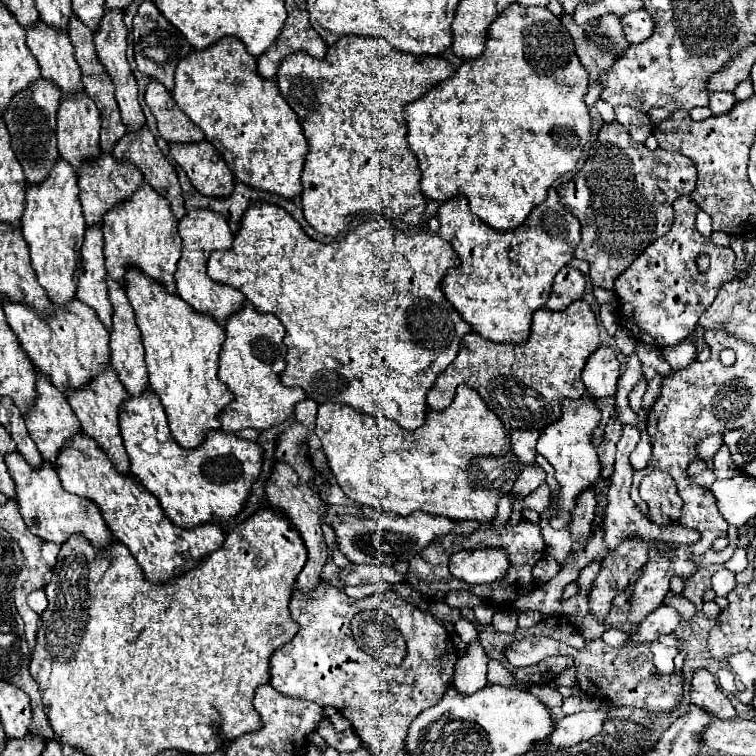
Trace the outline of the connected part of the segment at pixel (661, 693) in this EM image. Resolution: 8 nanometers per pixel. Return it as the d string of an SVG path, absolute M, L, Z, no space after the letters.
M595 640L577 650L573 658L577 668L577 686L593 698L651 712L669 712L679 706L683 698L683 672L659 674L647 648L611 648L603 640Z

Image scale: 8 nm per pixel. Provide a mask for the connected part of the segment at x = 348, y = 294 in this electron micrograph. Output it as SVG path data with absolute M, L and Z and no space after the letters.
M257 202L253 206L247 208L247 212L241 218L241 228L235 234L233 246L229 250L213 250L207 262L207 274L219 282L219 284L229 284L233 288L237 288L241 294L245 294L245 298L249 302L253 302L253 306L259 312L271 312L275 314L281 324L285 326L287 334L285 334L285 346L287 346L287 368L281 372L281 382L285 386L299 386L305 390L307 398L315 400L317 404L323 402L341 402L347 404L351 408L355 408L357 412L367 412L367 414L375 414L375 416L385 416L389 420L395 420L399 426L403 426L405 430L415 430L423 424L425 420L425 394L431 388L431 384L435 382L435 378L455 360L457 352L459 352L459 342L461 338L471 332L471 326L461 318L461 314L447 302L447 298L443 298L443 290L441 290L441 280L447 274L449 268L459 266L459 256L455 254L451 242L439 238L437 234L429 234L429 232L405 232L405 230L397 230L389 220L365 220L361 222L355 230L347 232L339 242L329 242L329 244L321 244L311 240L301 226L279 206L269 204L269 202Z

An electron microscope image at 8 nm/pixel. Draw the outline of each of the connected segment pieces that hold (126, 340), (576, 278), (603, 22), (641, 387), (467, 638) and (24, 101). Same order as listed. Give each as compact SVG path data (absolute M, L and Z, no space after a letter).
M107 274L107 286L109 286L109 300L113 304L113 326L111 326L111 366L117 370L123 386L127 388L129 394L139 394L141 390L147 388L147 368L143 362L143 344L141 344L141 336L139 336L139 328L135 324L135 312L125 296L125 288L121 288L121 284L117 280L113 280Z
M563 266L555 276L553 290L545 308L563 310L573 300L579 300L583 296L583 290L585 290L585 276L571 266Z
M563 14L563 16L561 16L561 22L563 22L563 26L569 30L569 34L573 36L573 40L575 40L575 52L577 52L581 64L585 66L585 70L589 72L589 90L587 90L587 94L585 94L585 104L591 108L591 106L597 102L599 94L601 94L599 72L605 70L605 68L609 68L609 64L615 62L617 54L621 54L629 44L625 42L625 36L621 34L621 24L619 24L619 18L617 18L617 16L609 16L609 14L607 14L607 16L599 18L599 26L595 26L595 28L589 26L589 24L577 26L571 14Z
M645 376L639 380L639 384L631 390L631 394L629 394L629 406L631 406L631 410L633 412L639 412L643 406L641 406L641 400L643 400L643 394L645 394L645 390L647 390L647 380L645 380Z
M459 618L457 622L455 622L455 634L465 642L465 644L469 644L471 640L475 640L477 638L477 630L475 630L475 626L469 622L469 620L465 620L465 618Z
M39 78L25 90L17 92L3 114L7 122L7 130L11 134L11 146L23 166L27 182L41 182L41 178L49 174L49 166L53 166L53 158L57 158L59 154L55 146L55 114L57 114L59 98L61 98L59 86L49 82L47 78Z

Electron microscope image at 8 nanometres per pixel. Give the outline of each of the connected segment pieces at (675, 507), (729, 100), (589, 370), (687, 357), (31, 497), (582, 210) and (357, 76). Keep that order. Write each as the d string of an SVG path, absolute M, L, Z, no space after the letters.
M653 470L641 482L641 498L649 506L649 520L659 526L669 526L677 522L681 514L681 498L677 494L677 484L669 474Z
M711 92L709 94L709 108L715 116L725 114L735 104L735 98L731 92Z
M599 346L585 362L583 368L583 382L587 392L595 398L613 396L617 392L619 380L619 360L609 346Z
M685 339L675 346L661 348L661 354L673 370L679 370L681 366L687 366L696 359L696 346L690 339Z
M9 452L9 454L5 454L5 464L17 486L15 500L17 500L19 512L21 512L27 528L35 536L39 536L41 540L51 540L51 542L59 544L65 538L69 538L69 534L77 532L77 534L83 534L85 538L89 538L91 544L97 548L105 548L105 544L111 544L113 536L111 536L97 504L93 504L89 498L73 496L67 490L63 490L57 474L49 462L43 462L39 468L33 468L25 462L21 452Z
M615 120L609 124L603 124L597 132L597 140L591 142L589 156L583 162L583 168L573 176L573 180L559 186L559 198L561 204L569 208L573 216L581 222L581 242L575 250L575 258L587 260L591 266L591 284L595 288L603 288L609 292L615 292L615 280L619 274L623 274L633 260L657 238L661 238L673 224L673 200L681 194L691 194L697 182L697 170L695 164L677 154L667 150L655 150L651 152L637 140L629 136L629 132Z
M353 34L339 38L339 42L329 46L329 60L317 60L305 52L295 52L283 58L277 70L277 86L287 104L297 112L303 134L309 142L301 174L301 208L307 222L317 232L337 236L357 214L379 214L403 220L411 226L419 224L427 200L419 188L421 172L417 158L409 152L409 144L405 140L407 124L401 108L427 92L433 84L449 78L453 70L453 64L443 56L415 56L389 46L381 38Z

